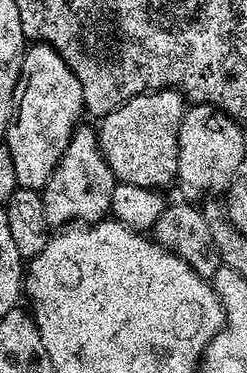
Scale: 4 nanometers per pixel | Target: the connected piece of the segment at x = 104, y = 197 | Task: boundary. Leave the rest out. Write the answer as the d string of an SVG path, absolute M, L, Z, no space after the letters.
M78 128L71 143L67 143L63 159L59 159L55 171L51 171L51 179L47 179L45 188L40 190L47 223L50 227L68 227L74 223L96 223L102 220L109 213L111 191L115 191L118 183L101 154L96 128Z

